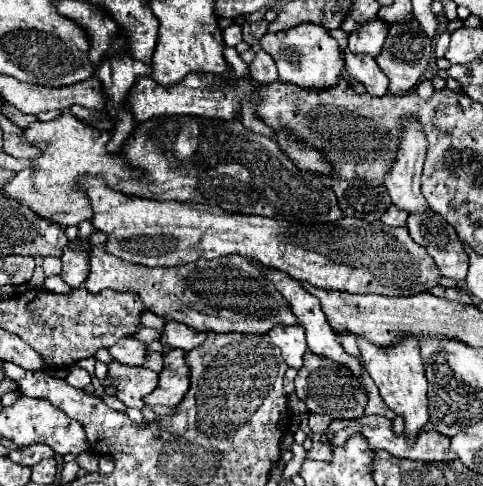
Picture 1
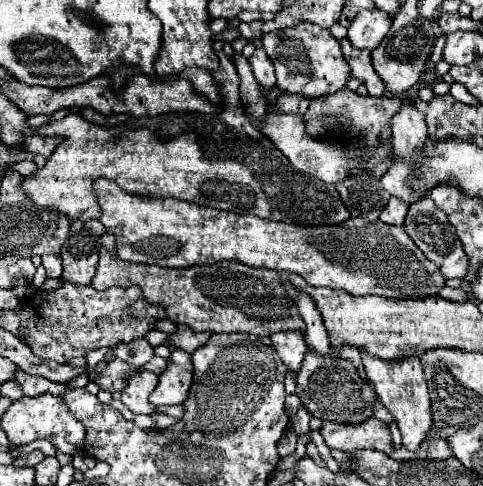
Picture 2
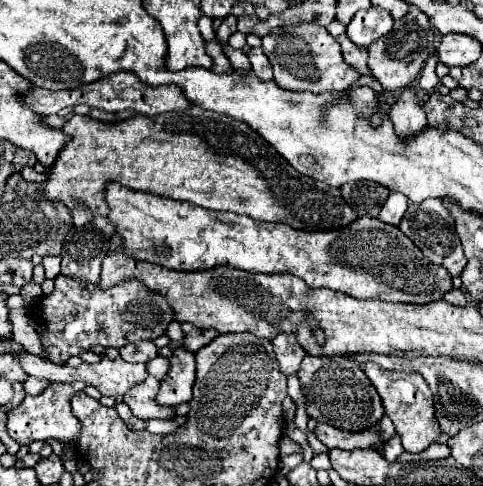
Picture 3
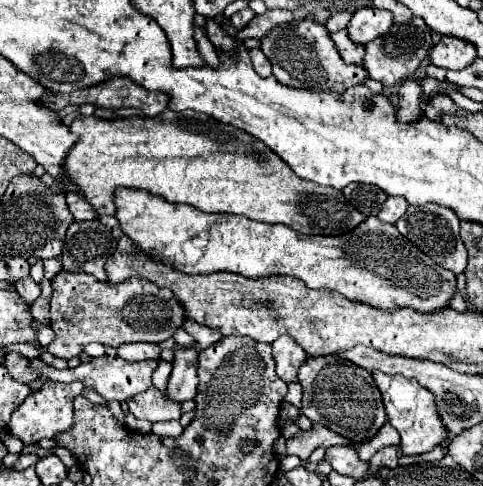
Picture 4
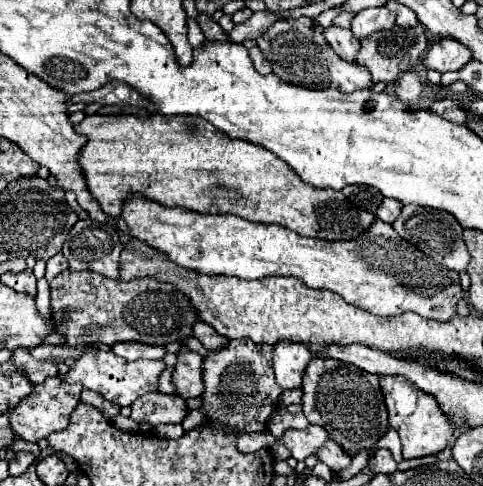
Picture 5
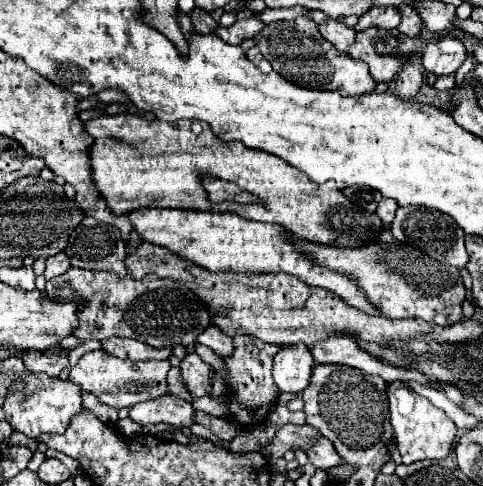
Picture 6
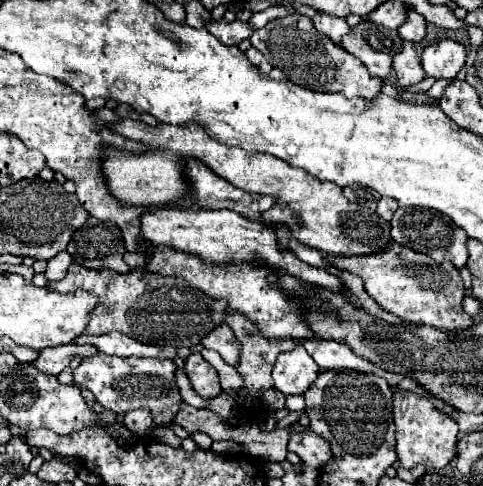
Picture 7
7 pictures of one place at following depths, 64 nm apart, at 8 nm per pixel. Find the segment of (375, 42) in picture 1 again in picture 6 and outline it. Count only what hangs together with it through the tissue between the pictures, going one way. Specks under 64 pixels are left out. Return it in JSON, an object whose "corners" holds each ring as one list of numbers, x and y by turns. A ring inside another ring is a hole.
{"corners":[[374,6,364,16,360,16,354,30,366,30,370,26,376,28,396,28,400,24,402,16,398,6]]}

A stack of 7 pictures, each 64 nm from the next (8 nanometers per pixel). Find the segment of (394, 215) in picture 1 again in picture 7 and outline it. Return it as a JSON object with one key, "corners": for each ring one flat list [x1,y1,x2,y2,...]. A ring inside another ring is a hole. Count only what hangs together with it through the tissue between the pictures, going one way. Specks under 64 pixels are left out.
{"corners":[[382,198,382,200,378,202,376,212,378,212,384,220,390,220,392,214,396,212,396,208,398,208,398,202,396,202,396,200,392,200,392,198]]}

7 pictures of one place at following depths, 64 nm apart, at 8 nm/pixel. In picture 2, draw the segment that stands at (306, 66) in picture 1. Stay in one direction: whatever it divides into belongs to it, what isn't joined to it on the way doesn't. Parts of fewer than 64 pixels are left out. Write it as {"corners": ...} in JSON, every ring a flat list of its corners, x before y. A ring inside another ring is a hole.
{"corners":[[304,22,264,34,262,44,276,68,276,86,284,92,318,98,342,90,350,80,350,68,342,56,340,42,330,34,330,30,318,28,316,24]]}

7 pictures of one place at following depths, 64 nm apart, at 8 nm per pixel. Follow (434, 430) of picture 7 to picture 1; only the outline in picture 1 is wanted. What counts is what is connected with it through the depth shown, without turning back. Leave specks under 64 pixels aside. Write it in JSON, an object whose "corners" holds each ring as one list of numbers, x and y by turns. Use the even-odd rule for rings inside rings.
{"corners":[[404,338,402,342,390,348,378,348,368,340,358,340,358,348,362,354,362,364,368,370,374,384,378,386,382,400,396,416,404,418,404,436,408,444,414,444,416,436,428,422,428,398,426,398,428,384,424,376,424,364,420,360,418,340]]}

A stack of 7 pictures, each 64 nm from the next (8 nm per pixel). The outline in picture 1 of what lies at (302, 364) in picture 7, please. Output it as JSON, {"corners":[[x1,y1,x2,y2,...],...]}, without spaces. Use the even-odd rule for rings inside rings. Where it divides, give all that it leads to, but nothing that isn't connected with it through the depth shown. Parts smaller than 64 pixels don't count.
{"corners":[[300,324,296,326,276,326,268,332,270,340,274,346,280,348,284,362,290,368,300,368,302,366,302,356,308,350,306,338,304,338,304,328]]}

